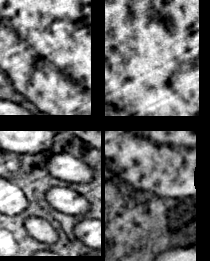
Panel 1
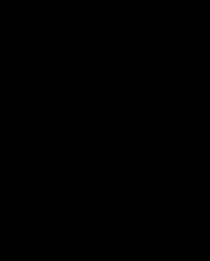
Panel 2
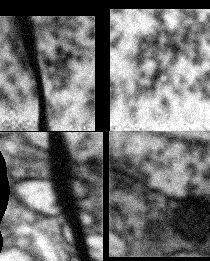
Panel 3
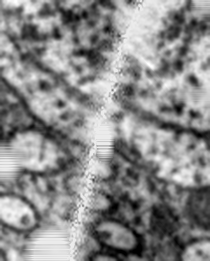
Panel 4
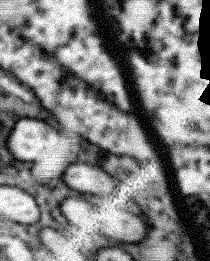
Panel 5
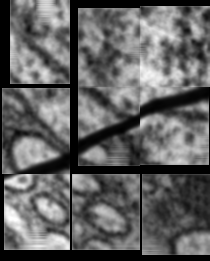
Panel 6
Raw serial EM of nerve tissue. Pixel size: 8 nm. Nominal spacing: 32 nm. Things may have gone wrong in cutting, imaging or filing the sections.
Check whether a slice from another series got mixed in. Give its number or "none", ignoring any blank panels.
none

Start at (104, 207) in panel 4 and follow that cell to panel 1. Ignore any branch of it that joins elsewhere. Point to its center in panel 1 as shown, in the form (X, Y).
(66, 200)

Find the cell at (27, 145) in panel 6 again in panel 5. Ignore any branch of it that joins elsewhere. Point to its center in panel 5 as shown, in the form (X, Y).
(35, 142)

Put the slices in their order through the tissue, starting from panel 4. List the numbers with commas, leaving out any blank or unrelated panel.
4, 3, 6, 5, 1

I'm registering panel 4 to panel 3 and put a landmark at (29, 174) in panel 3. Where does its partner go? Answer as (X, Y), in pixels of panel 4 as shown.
(0, 188)

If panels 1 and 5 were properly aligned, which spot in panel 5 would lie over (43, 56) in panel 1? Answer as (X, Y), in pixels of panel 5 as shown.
(73, 73)

